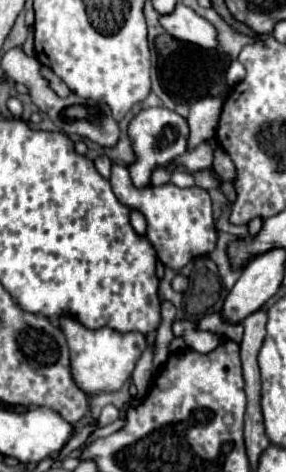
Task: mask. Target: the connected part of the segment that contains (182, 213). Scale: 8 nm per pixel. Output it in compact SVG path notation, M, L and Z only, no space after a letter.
M123 165L111 167L109 183L122 204L143 213L147 221L147 239L157 251L157 257L161 259L163 265L177 271L185 267L191 259L199 255L207 255L215 249L217 231L215 231L213 215L211 215L211 199L205 189L199 189L199 187L179 189L173 183L167 183L161 187L149 185L147 189L137 189L131 182L127 166Z

